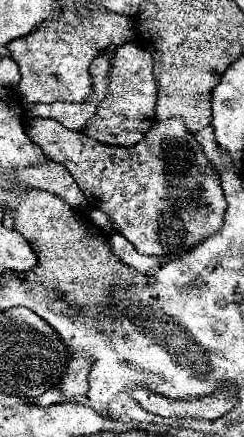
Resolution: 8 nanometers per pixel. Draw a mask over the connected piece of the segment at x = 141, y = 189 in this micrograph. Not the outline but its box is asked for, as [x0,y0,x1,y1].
[25,118,227,256]

